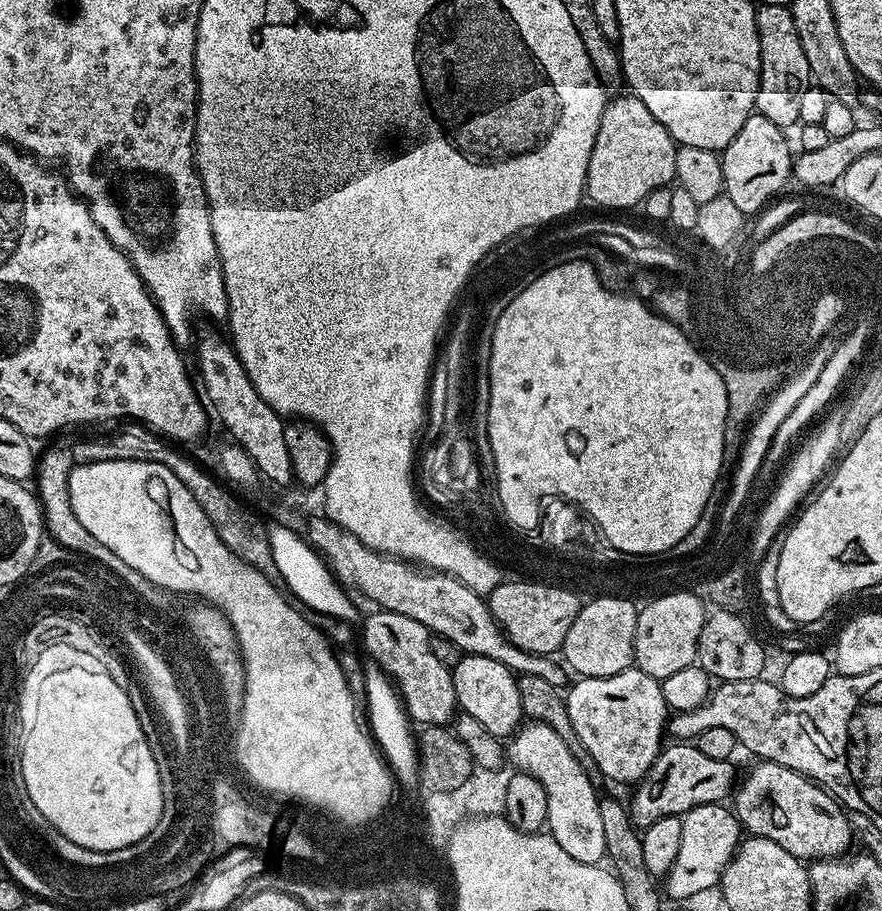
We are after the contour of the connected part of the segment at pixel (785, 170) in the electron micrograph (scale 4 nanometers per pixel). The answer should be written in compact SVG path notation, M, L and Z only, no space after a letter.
M753 114L746 118L742 130L734 134L734 142L730 142L722 150L720 165L724 179L723 195L738 206L745 214L756 212L771 196L776 196L784 188L787 180L793 179L794 148L788 145L785 129L774 126L770 118Z

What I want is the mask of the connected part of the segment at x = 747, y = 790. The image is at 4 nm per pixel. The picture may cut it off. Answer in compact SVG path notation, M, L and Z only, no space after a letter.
M760 760L745 776L743 773L734 792L735 800L734 811L745 833L770 838L770 842L778 842L782 850L790 850L790 854L802 861L815 862L839 858L845 855L851 849L848 847L854 843L854 831L844 805L827 788L786 766L775 764L773 760Z

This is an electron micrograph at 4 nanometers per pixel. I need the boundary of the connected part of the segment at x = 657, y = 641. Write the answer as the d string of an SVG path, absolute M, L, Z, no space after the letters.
M692 596L661 598L660 604L640 608L636 613L634 664L646 674L663 682L678 670L696 663L698 634L702 634L706 604Z

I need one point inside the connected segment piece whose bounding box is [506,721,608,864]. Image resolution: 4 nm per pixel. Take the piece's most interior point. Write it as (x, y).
(574, 816)

